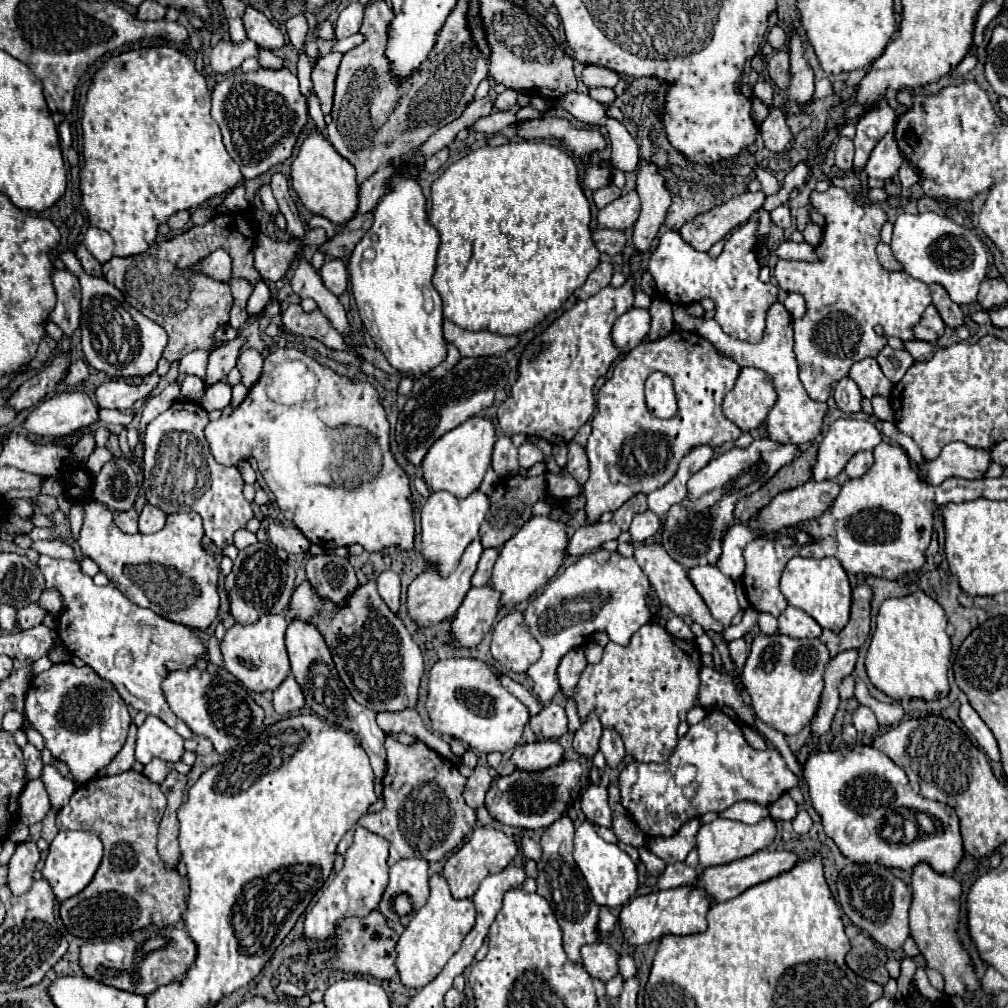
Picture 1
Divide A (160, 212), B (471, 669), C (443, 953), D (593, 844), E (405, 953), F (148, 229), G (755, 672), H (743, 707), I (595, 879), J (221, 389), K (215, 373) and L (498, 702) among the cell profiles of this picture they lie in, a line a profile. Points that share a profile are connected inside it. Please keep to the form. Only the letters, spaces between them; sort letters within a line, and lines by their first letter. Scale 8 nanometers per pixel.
A F
B L
C E
D I
G
H
J
K

